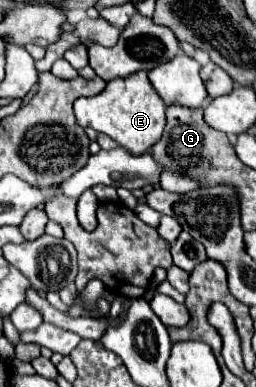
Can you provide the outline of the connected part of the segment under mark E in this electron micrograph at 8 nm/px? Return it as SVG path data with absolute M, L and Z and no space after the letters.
M146 71L132 73L124 79L112 79L106 89L94 97L80 97L74 103L74 113L82 127L92 127L94 131L112 137L132 155L148 151L162 137L166 125L166 105L148 81Z

